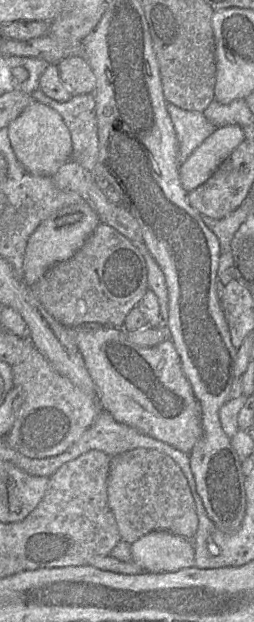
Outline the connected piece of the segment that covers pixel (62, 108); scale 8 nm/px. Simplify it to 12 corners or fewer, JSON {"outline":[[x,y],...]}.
{"outline":[[30,95],[60,114],[71,160],[92,171],[99,152],[94,95]]}

